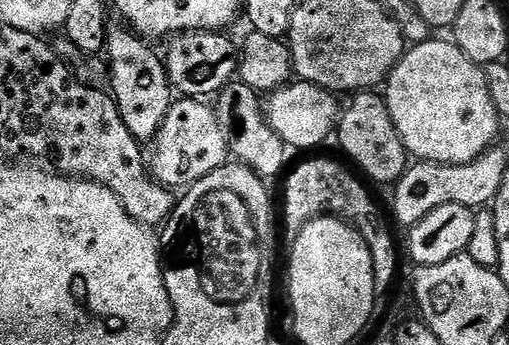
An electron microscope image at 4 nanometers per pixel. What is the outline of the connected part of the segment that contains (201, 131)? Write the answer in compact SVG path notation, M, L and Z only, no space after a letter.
M185 96L179 97L171 105L168 116L164 116L164 124L152 143L152 149L154 155L149 155L148 169L154 181L167 188L189 188L204 180L208 172L216 172L216 168L228 162L226 137L213 105L206 100Z

